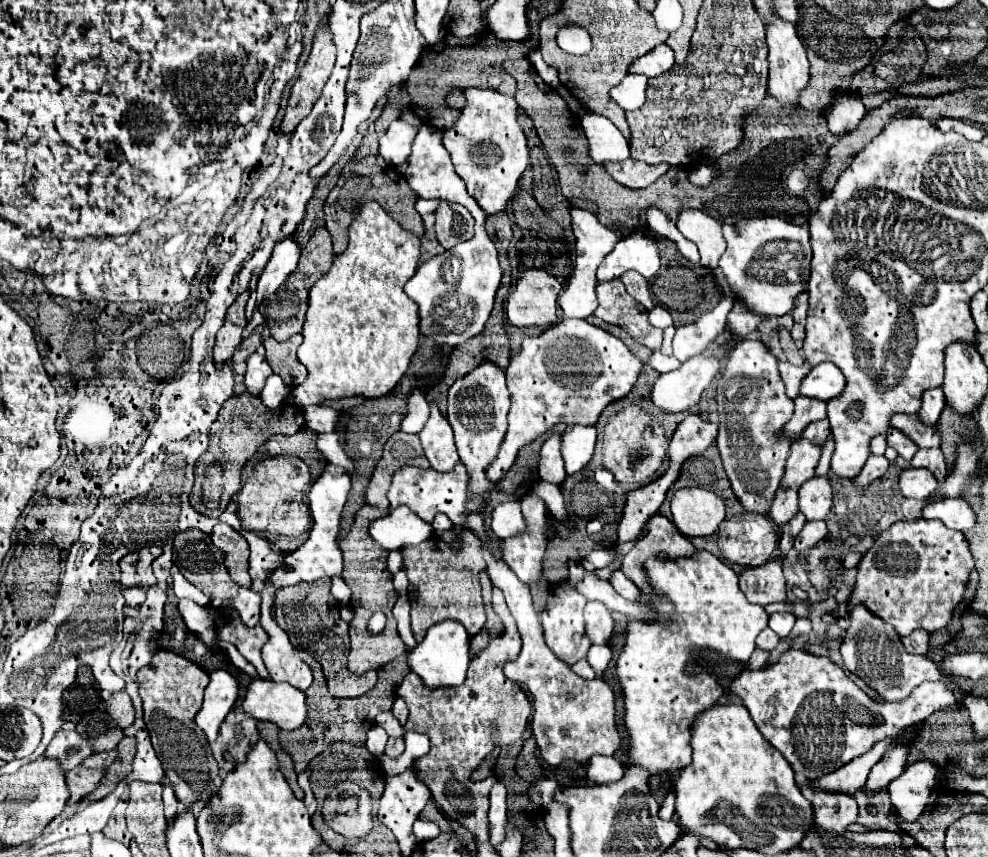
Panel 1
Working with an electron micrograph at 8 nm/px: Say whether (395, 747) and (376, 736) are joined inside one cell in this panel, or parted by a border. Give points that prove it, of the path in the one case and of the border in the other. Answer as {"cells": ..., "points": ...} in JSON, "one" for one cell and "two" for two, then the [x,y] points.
{"cells":"two","points":[[383,758],[384,750],[386,750],[386,744],[388,744],[388,740],[390,739],[390,737]]}

